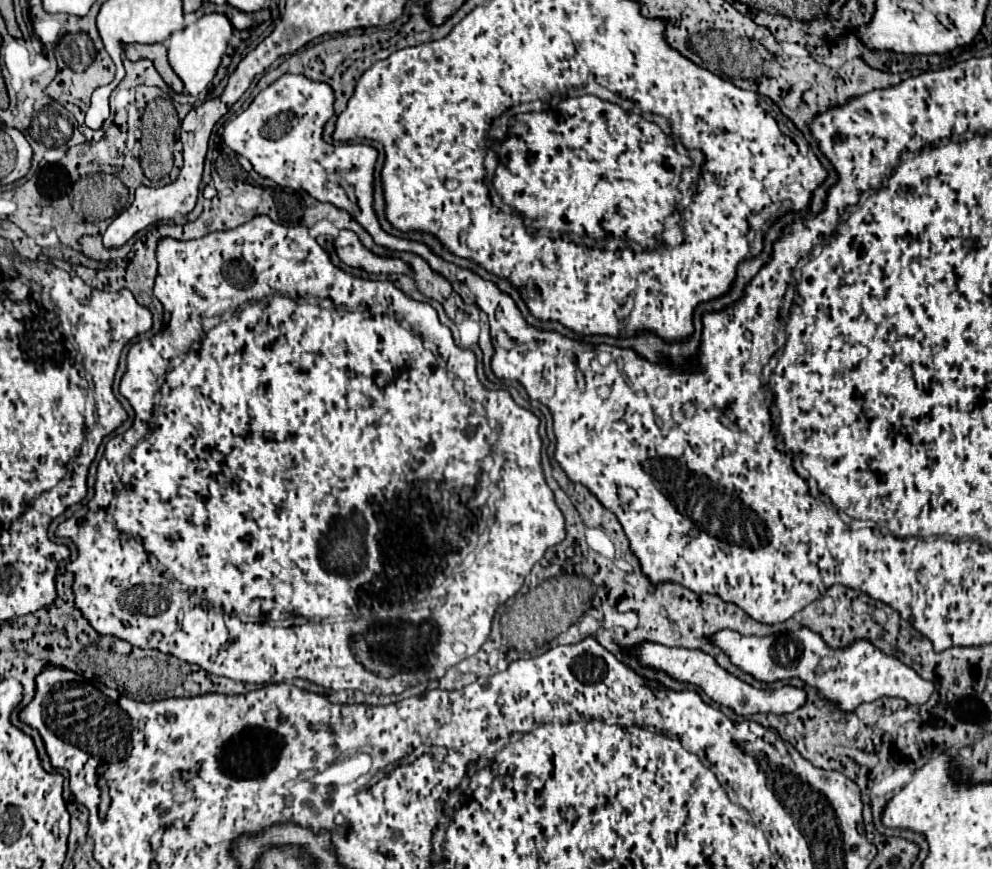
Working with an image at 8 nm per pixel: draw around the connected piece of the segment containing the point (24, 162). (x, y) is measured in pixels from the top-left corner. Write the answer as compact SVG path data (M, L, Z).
M8 129L8 135L12 137L16 149L18 149L18 159L16 159L16 167L14 171L6 177L8 181L6 183L14 183L18 179L22 179L28 171L30 171L30 161L32 161L32 147L30 143L26 141L26 137L18 131L18 129Z

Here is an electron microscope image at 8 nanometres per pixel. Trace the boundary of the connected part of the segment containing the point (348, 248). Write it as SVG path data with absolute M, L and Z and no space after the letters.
M340 231L340 235L334 241L336 245L336 253L338 257L350 265L350 267L362 267L368 273L408 273L412 275L412 267L408 263L404 263L398 257L380 257L374 255L372 251L368 251L358 235L354 231Z

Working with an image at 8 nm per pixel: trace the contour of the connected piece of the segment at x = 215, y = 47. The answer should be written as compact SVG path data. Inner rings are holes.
M210 13L200 17L196 23L184 27L182 31L176 31L168 39L168 61L174 73L182 79L186 91L192 97L198 97L200 91L208 87L208 83L214 79L216 69L220 65L220 59L228 47L228 41L232 37L232 23L228 21L226 15L220 13Z

